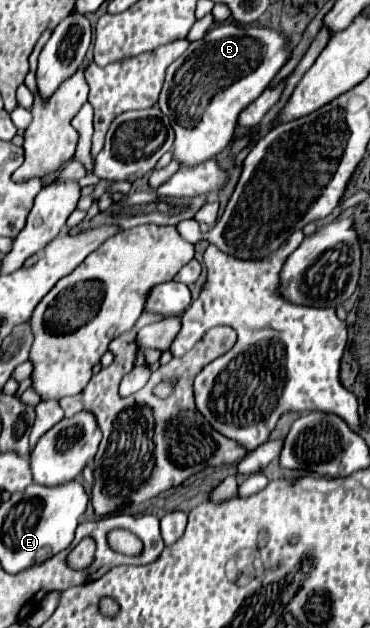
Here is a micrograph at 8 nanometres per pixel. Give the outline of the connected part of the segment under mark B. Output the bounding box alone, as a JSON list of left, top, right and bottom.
[158,24,290,166]

